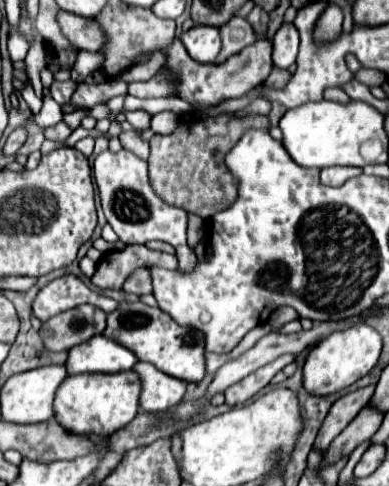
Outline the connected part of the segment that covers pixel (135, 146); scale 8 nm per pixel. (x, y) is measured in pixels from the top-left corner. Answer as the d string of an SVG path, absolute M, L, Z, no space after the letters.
M137 131L121 133L121 135L119 135L119 141L121 141L123 149L127 149L127 151L131 151L133 155L137 155L139 159L147 161L147 157L149 157L149 143L145 143L145 141L139 137Z

